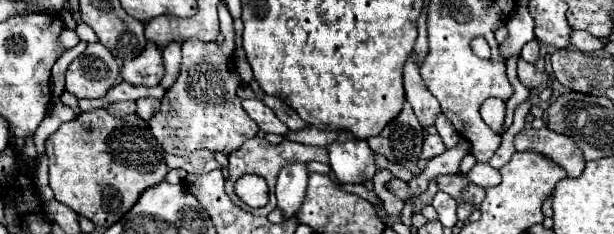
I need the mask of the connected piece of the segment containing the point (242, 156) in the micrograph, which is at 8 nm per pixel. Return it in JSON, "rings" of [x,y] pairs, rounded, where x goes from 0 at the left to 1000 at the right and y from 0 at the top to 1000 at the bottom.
{"rings":[[[417,581],[417,590],[410,590],[410,598],[401,598],[401,607],[394,615],[394,632],[388,632],[384,650],[371,658],[371,684],[375,684],[375,701],[371,701],[368,829],[375,838],[375,855],[378,855],[384,880],[391,880],[394,897],[404,902],[404,876],[397,872],[397,863],[381,829],[381,778],[384,778],[394,744],[404,744],[404,735],[420,744],[420,752],[427,752],[427,761],[436,778],[436,803],[440,803],[440,863],[436,863],[430,889],[420,889],[420,897],[406,889],[406,902],[414,906],[417,923],[436,923],[436,915],[450,889],[450,855],[446,855],[446,786],[450,786],[453,735],[459,726],[461,709],[479,701],[479,692],[495,692],[495,701],[498,701],[498,692],[508,692],[508,684],[524,692],[524,701],[534,701],[534,650],[531,650],[531,632],[498,624],[495,615],[485,615],[485,607],[472,607],[472,598],[463,598],[463,607],[456,607],[456,615],[440,615],[436,598]]]}

